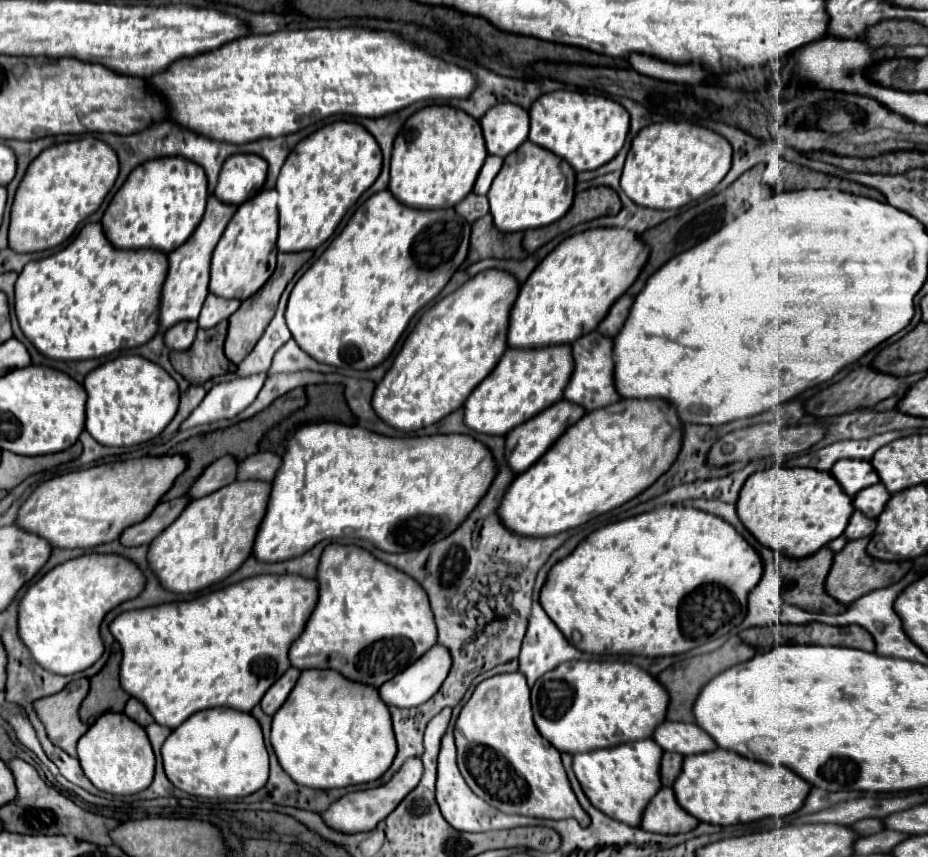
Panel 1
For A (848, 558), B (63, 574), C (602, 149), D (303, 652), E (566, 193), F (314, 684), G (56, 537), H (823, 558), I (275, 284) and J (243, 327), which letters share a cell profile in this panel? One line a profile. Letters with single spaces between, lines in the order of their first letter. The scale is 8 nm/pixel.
A
B
C
D
E
F
G
H
I J

